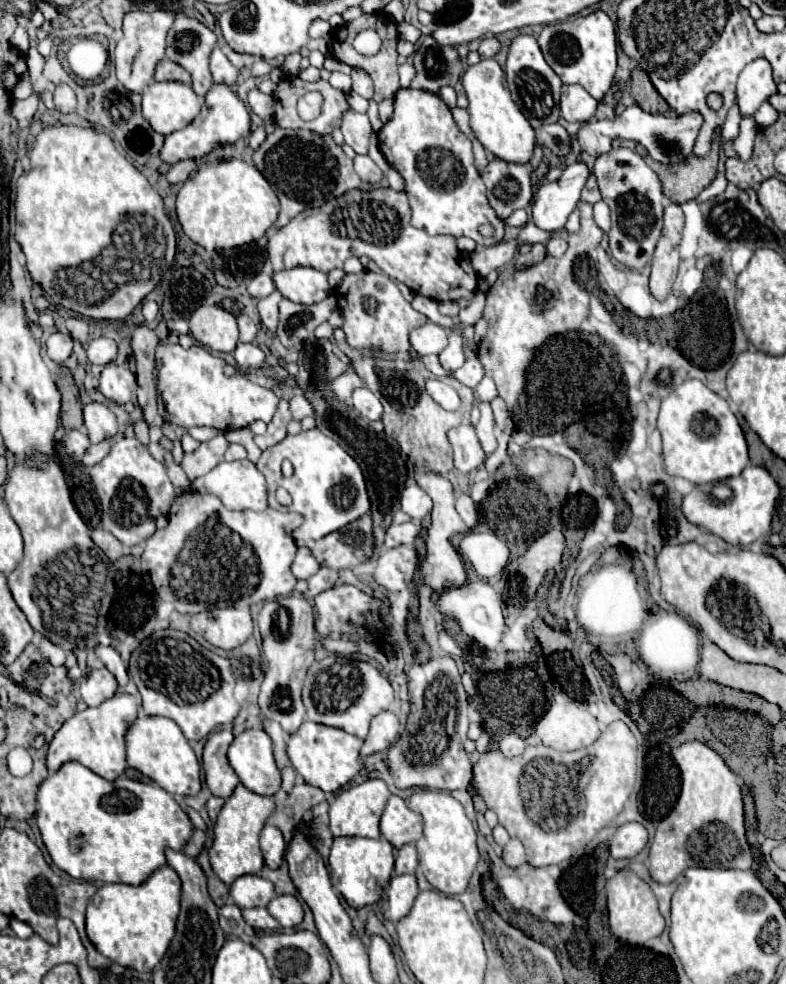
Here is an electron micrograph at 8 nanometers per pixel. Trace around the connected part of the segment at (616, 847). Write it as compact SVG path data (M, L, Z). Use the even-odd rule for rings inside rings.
M628 822L628 824L622 824L614 832L614 836L610 840L610 856L616 860L634 858L636 854L640 854L644 850L646 844L648 844L646 828L638 822Z

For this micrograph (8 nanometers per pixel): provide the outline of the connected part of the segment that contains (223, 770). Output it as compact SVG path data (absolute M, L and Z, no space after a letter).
M220 730L220 732L210 734L208 742L204 744L202 768L204 768L206 784L208 784L208 790L220 798L232 796L234 788L240 784L236 772L230 768L228 758L226 758L226 750L232 740L234 740L232 732Z

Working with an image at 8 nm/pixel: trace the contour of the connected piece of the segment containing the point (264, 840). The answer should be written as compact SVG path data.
M264 826L260 834L260 850L264 856L264 864L272 870L280 868L284 862L284 852L286 852L286 842L282 838L282 832L276 826Z

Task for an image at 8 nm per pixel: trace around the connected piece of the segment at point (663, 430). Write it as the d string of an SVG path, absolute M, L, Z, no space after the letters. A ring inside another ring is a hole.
M700 380L682 382L660 404L658 430L664 444L664 466L672 476L706 484L738 476L748 466L748 446L728 402Z

